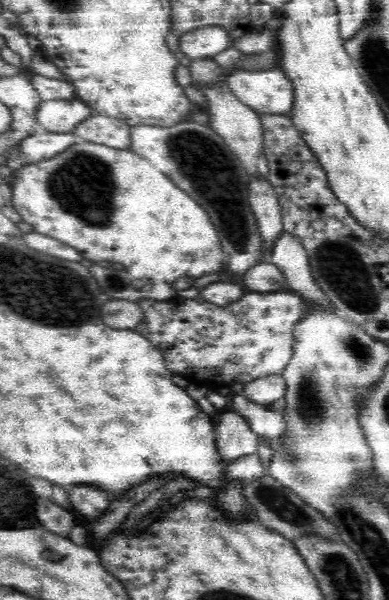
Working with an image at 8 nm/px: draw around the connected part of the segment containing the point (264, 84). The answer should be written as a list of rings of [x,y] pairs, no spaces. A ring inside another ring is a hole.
[[[279,67],[260,71],[235,69],[234,73],[226,78],[232,93],[259,114],[289,116],[292,106],[295,105],[295,84]]]

